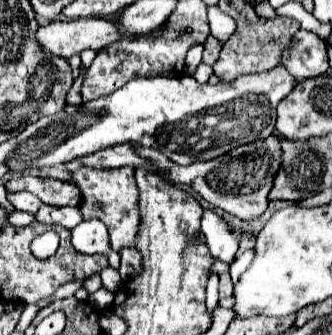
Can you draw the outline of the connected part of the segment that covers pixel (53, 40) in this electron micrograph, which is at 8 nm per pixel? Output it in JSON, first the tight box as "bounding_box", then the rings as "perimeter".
{"bounding_box":[36,19,124,57],"perimeter":[[[78,19],[78,21],[50,21],[36,33],[40,45],[60,57],[72,57],[84,49],[100,51],[114,41],[124,41],[116,35],[112,19]]]}

